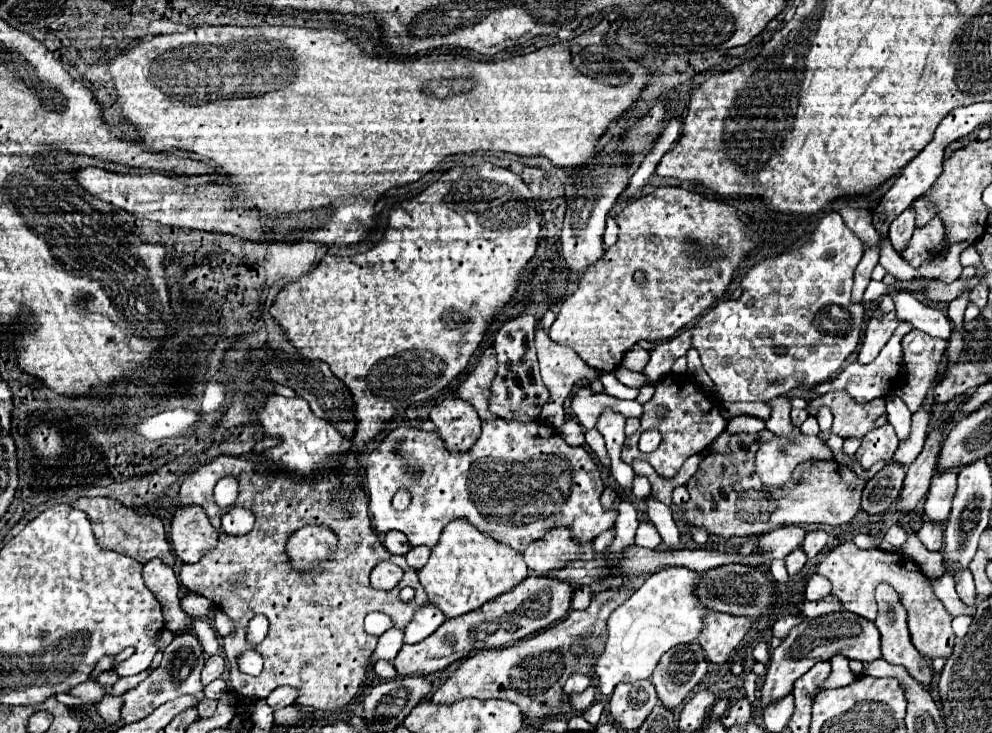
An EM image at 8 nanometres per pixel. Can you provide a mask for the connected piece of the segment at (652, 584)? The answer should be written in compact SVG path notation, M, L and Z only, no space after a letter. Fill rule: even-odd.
M684 567L664 569L648 577L626 603L612 611L606 623L604 651L598 653L594 663L596 687L602 695L610 695L622 681L634 683L638 679L648 679L668 649L680 643L692 643L698 637L708 613L694 595L698 579L700 575L696 571Z

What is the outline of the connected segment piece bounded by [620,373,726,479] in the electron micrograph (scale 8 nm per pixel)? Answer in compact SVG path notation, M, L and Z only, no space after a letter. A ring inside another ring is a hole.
M670 373L670 375L662 377L654 387L656 387L654 397L644 405L642 425L640 425L638 433L634 433L626 439L624 451L620 457L624 459L624 463L632 463L636 459L648 461L660 477L672 479L690 455L702 453L704 449L708 449L714 443L714 439L726 429L726 419L720 413L720 401L716 401L714 397L708 397L686 375L672 375ZM658 409L664 409L662 417L658 417ZM652 427L662 433L662 443L654 453L642 453L638 449L638 435L646 429L652 429Z

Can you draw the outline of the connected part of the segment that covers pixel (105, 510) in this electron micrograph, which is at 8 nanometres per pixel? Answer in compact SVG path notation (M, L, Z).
M108 497L80 499L80 501L74 503L74 507L78 507L80 511L84 511L88 515L88 519L92 523L92 531L94 531L100 547L104 547L108 551L126 553L142 565L152 561L154 557L168 563L168 554L171 553L172 556L170 543L166 541L164 524L159 517L153 514L136 515L132 509L120 505L118 501L112 501Z

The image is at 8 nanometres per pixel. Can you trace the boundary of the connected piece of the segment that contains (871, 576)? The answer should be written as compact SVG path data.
M846 541L844 545L834 547L826 559L816 567L818 575L824 575L832 583L832 595L840 599L842 607L846 611L852 611L864 619L874 621L878 613L878 605L874 601L874 587L882 581L890 583L898 595L900 601L908 613L908 631L914 647L924 657L948 657L954 647L954 631L950 627L952 615L946 611L944 603L934 595L928 577L922 575L922 571L912 563L912 559L882 551L882 549L858 549L852 541Z

